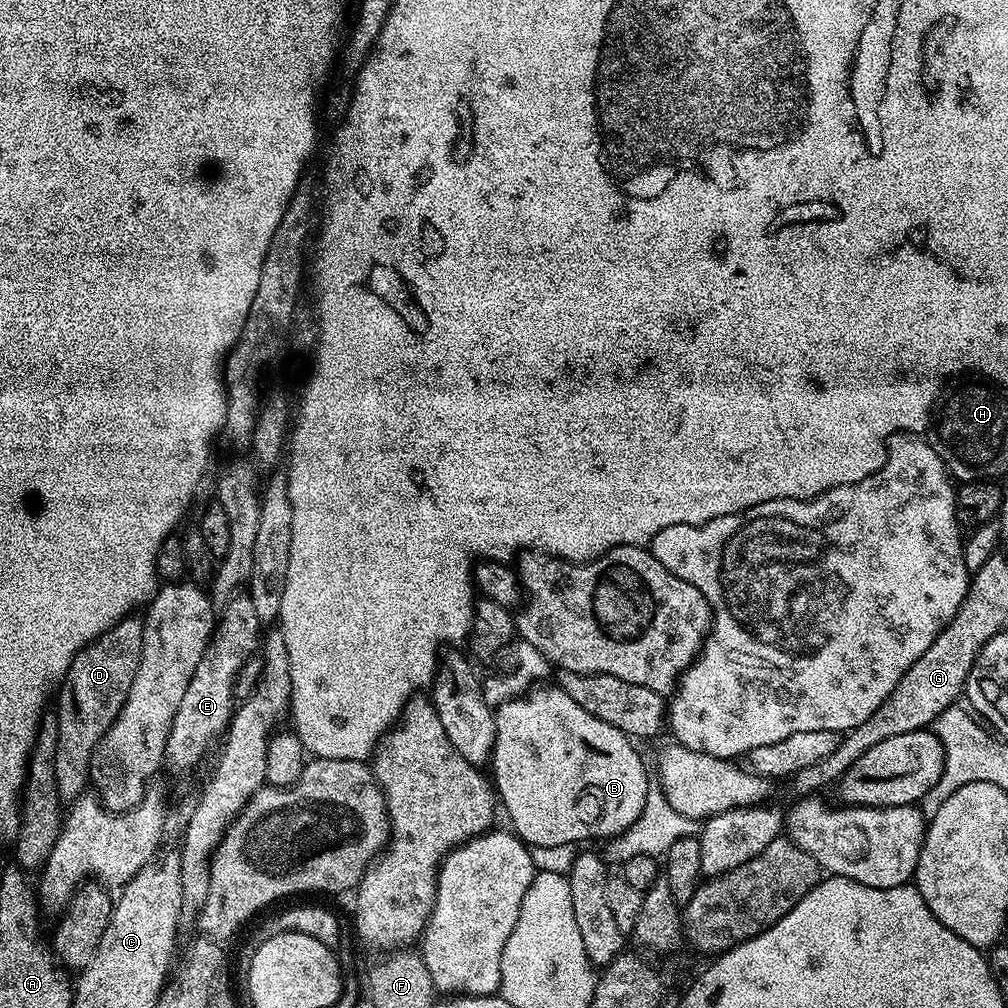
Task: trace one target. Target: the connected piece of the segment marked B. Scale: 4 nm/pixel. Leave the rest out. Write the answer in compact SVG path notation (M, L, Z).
M548 686L537 687L523 698L507 700L495 709L496 744L490 769L499 803L512 819L511 831L533 849L560 848L575 840L604 842L620 836L642 814L650 785L644 760L636 753L637 745L610 722L602 722L602 718L578 706L563 688L544 687Z

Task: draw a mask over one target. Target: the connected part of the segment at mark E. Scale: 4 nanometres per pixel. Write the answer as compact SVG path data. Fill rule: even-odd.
M247 594L231 597L221 608L224 609L219 609L216 627L212 629L212 636L202 654L202 662L198 662L194 678L190 678L190 686L186 686L186 694L170 726L166 760L176 768L198 767L204 755L211 750L216 736L218 740L227 733L228 723L234 715L234 701L237 699L236 675L243 670L252 651L255 648L257 651L262 636L260 619L258 614L254 614L254 602Z

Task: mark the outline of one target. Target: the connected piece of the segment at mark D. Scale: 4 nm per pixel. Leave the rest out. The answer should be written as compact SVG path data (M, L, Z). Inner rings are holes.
M129 614L124 617L124 619L119 620L113 628L106 630L97 640L91 640L82 649L79 654L74 657L70 662L68 667L68 673L64 675L63 680L60 681L58 685L58 695L55 697L56 700L56 717L54 717L54 723L56 725L56 745L54 746L54 782L56 783L56 789L60 795L61 801L64 802L75 802L80 799L81 796L85 795L86 788L84 788L84 783L87 785L90 780L90 765L92 763L92 754L96 750L96 745L100 743L100 739L107 734L110 730L110 726L115 720L120 717L120 711L122 706L126 702L126 694L130 694L130 686L134 682L134 674L138 670L138 662L140 661L140 654L142 648L142 634L144 633L144 621L136 614Z

